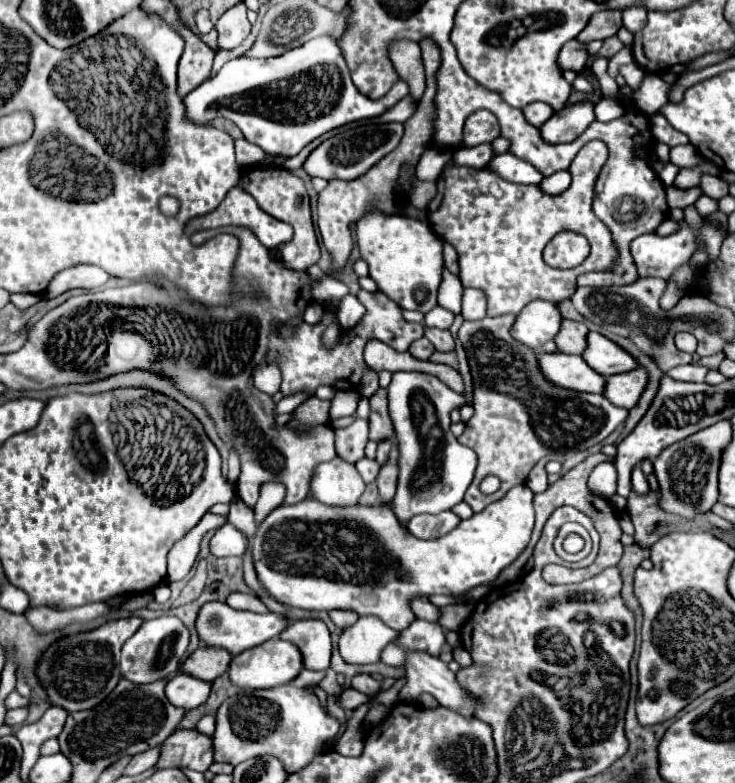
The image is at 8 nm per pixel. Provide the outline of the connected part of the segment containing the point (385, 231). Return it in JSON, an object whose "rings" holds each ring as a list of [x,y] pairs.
{"rings":[[[369,211],[357,225],[357,243],[361,257],[369,265],[369,277],[375,279],[379,291],[383,291],[399,307],[409,311],[421,311],[425,315],[437,305],[437,289],[441,285],[443,273],[443,239],[433,229],[429,229],[427,223],[413,217],[385,217],[375,211]]]}

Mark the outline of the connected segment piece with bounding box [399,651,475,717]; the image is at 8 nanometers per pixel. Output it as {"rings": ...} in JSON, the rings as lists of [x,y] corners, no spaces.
{"rings":[[[421,651],[407,653],[405,671],[407,685],[399,691],[399,699],[417,701],[421,693],[431,693],[441,705],[455,709],[465,717],[473,717],[475,699],[459,687],[455,675],[441,659]]]}

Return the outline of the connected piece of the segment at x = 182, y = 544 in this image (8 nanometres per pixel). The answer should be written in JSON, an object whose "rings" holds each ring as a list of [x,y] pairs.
{"rings":[[[205,513],[203,519],[183,539],[179,539],[171,547],[171,551],[167,555],[167,563],[169,563],[169,567],[167,567],[167,579],[169,581],[179,581],[179,579],[183,579],[191,571],[191,567],[193,567],[193,563],[197,559],[203,535],[209,529],[219,527],[221,523],[227,523],[227,519],[221,517],[221,515]]]}

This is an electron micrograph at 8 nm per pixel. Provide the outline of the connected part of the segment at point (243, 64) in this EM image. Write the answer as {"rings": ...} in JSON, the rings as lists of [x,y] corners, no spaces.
{"rings":[[[323,35],[273,59],[233,59],[183,101],[191,121],[205,125],[215,117],[231,119],[247,141],[259,145],[269,155],[293,157],[323,133],[353,121],[377,117],[407,95],[409,87],[399,79],[383,99],[371,101],[363,97],[349,77],[337,41]]]}

